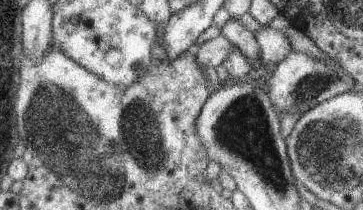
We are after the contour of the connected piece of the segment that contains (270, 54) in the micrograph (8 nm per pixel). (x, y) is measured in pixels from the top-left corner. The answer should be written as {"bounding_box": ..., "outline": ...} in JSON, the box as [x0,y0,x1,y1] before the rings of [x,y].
{"bounding_box":[253,24,291,65],"outline":[[[263,24],[253,33],[259,49],[259,59],[264,65],[268,63],[276,65],[291,51],[290,43],[283,32]]]}

